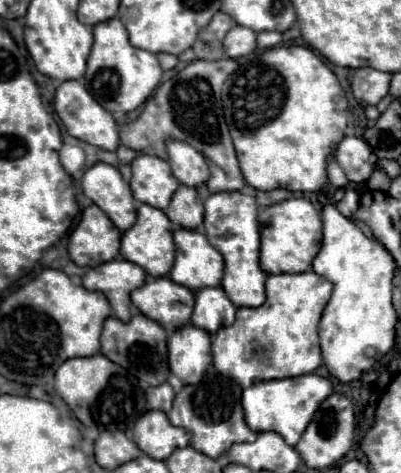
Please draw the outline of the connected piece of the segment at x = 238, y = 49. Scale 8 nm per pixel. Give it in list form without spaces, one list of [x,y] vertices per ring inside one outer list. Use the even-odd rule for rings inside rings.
[[[235,25],[227,37],[225,37],[225,53],[227,57],[243,57],[243,55],[249,55],[255,51],[255,31],[247,29],[247,27],[241,27],[241,25]]]

